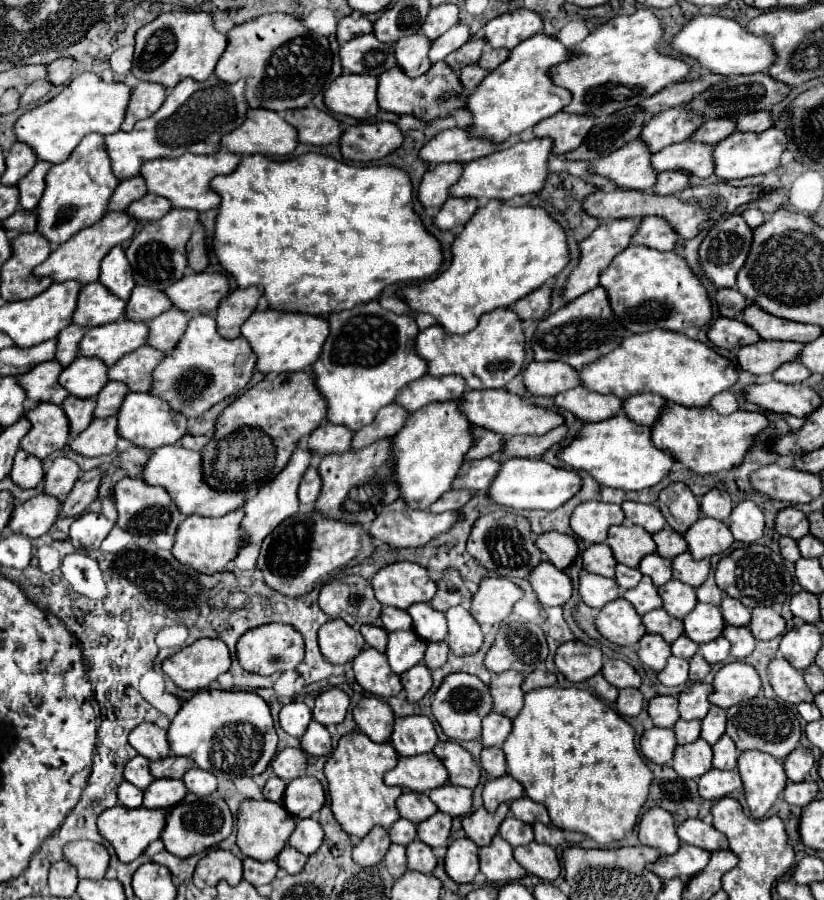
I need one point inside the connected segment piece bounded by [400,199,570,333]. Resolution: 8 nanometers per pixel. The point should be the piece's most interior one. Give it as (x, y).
(504, 252)

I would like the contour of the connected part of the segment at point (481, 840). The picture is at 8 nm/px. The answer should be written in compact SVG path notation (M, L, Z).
M500 805L494 813L488 813L484 807L480 807L480 809L476 809L474 813L470 813L462 819L462 827L464 827L466 835L478 847L484 847L498 833L498 827L500 827L502 819L506 817L506 813L508 813L506 805Z

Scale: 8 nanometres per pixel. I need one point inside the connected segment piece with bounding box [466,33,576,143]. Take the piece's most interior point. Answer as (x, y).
(519, 94)

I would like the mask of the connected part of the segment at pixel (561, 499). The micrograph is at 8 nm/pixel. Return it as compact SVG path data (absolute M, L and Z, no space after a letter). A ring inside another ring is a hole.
M508 459L502 463L498 477L490 487L490 497L498 505L514 509L542 509L552 511L572 499L582 487L582 477L572 469L552 467L542 459Z

